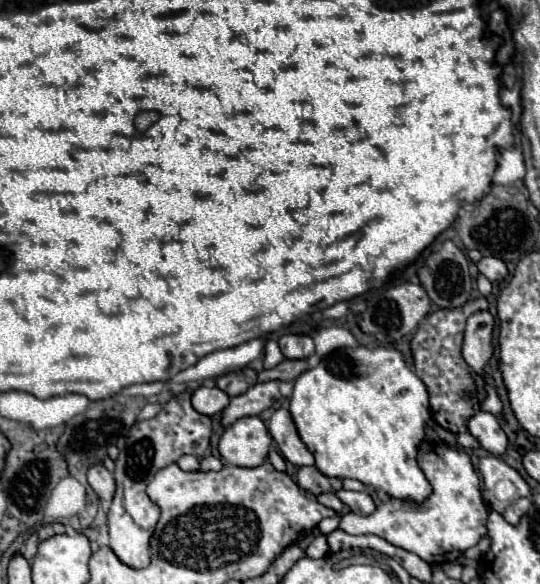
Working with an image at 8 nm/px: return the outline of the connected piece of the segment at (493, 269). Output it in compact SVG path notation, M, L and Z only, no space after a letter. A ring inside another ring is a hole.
M485 256L485 258L481 258L481 260L477 262L477 268L479 268L479 272L485 274L491 282L503 280L503 278L507 276L505 264L503 264L499 258L495 258L495 256Z

